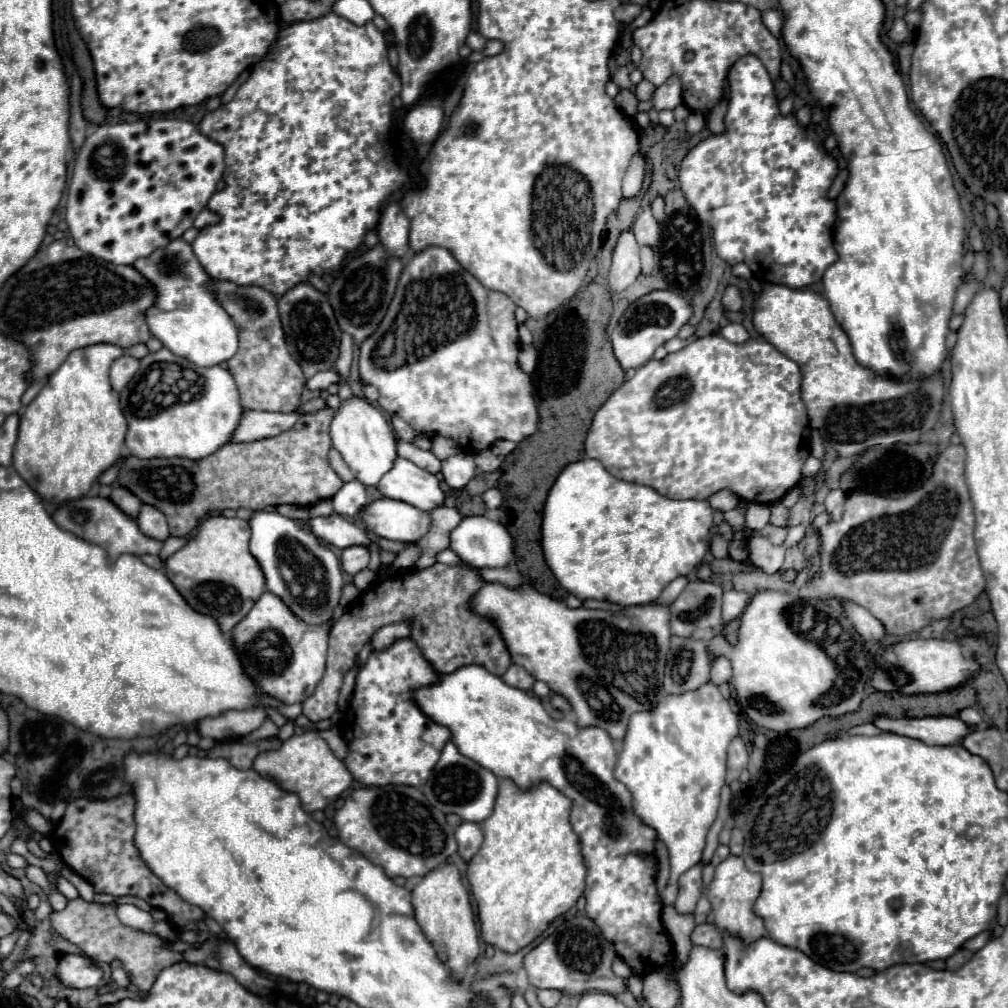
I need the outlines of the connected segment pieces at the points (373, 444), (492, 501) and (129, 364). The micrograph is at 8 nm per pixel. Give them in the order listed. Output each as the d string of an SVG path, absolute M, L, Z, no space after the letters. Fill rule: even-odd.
M360 397L348 399L340 405L330 425L330 437L332 437L332 445L340 451L342 459L346 461L354 477L366 487L378 487L378 481L384 477L384 473L392 469L394 461L398 459L396 435L392 425L382 415L382 411L378 411L366 399Z
M488 489L484 495L482 495L484 503L488 509L498 509L502 505L502 495L498 489Z
M122 355L120 359L116 359L112 363L112 367L110 367L110 383L112 383L112 389L116 393L120 393L128 385L130 377L138 371L138 363L140 361L130 357L130 355Z

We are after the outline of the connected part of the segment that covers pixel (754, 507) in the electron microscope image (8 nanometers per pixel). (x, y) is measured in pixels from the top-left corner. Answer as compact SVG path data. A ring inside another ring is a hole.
M750 503L746 511L746 527L748 529L762 529L770 523L770 509L760 503Z

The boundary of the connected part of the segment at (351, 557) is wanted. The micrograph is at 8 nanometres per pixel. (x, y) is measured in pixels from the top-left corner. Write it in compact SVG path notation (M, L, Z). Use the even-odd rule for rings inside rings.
M346 547L342 551L342 571L348 573L348 575L356 575L358 571L366 569L368 567L368 561L370 561L370 551L366 547Z

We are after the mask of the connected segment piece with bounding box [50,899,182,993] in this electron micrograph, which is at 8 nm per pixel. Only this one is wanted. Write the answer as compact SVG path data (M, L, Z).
M74 899L74 901L68 901L66 909L52 913L50 919L52 919L54 929L62 937L66 937L70 943L78 945L84 951L84 955L88 955L92 961L110 963L114 959L120 959L122 965L124 965L124 971L130 977L130 981L142 993L148 993L156 975L162 969L178 963L182 959L182 955L172 951L170 943L160 939L158 935L142 933L142 931L136 931L136 929L130 929L130 927L122 925L116 917L116 907L114 905L100 905L100 903L88 903L84 899Z

